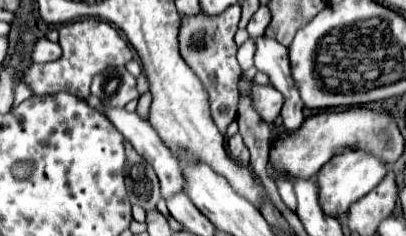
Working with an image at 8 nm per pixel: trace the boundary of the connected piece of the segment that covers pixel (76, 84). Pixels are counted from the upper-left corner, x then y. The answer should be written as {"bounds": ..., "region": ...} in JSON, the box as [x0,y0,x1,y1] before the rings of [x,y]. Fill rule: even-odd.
{"bounds":[23,18,133,98],"region":[[[85,18],[59,26],[59,44],[63,48],[63,56],[59,60],[45,64],[33,63],[33,66],[27,68],[27,72],[23,74],[23,80],[31,86],[35,94],[69,92],[77,98],[87,98],[91,94],[91,78],[93,74],[97,74],[97,70],[121,66],[133,58],[127,40],[121,38],[121,34],[109,22],[97,18]]]}

